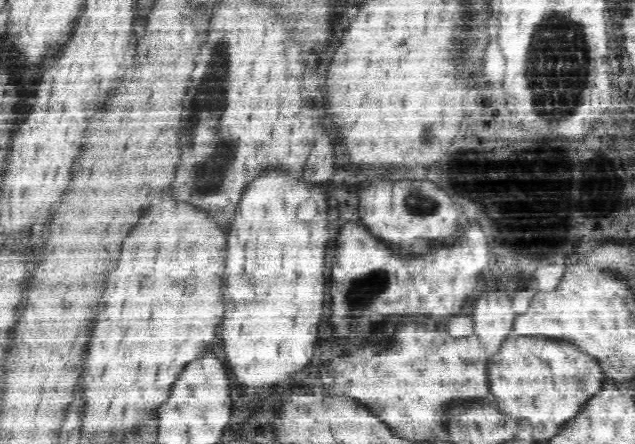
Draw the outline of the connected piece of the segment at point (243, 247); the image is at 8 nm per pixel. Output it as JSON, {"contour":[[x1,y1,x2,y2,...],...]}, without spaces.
{"contour":[[266,175,264,179,258,179,248,187,244,193,244,199,236,211,236,217,232,221,232,231,228,233,228,249,226,249,226,273,224,273,224,351,228,367,232,369,232,375,236,383,242,389,242,395,248,399,266,399,274,395,276,387,290,379,294,373,302,371,306,365,310,365,314,351,316,351,316,339,318,339,318,329,320,329,320,317,324,309,324,291,326,291,326,279,324,279,324,249,328,241,328,225,326,225,326,201,322,195,322,189,310,187,304,181,300,183,288,183,282,175]]}

